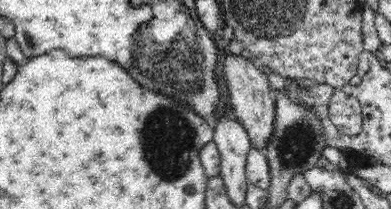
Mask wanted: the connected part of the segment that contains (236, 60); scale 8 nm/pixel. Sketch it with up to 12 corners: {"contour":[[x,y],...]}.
{"contour":[[229,54],[224,76],[236,119],[259,148],[274,126],[268,74]]}

